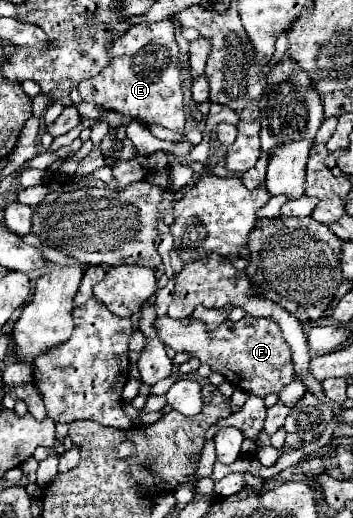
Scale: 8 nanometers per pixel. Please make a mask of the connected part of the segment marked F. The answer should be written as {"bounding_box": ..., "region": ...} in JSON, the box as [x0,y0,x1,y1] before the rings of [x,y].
{"bounding_box":[153,316,295,398],"region":[[[159,316],[153,326],[159,340],[175,352],[187,352],[189,356],[199,358],[203,364],[209,364],[211,370],[223,374],[235,388],[253,392],[261,398],[271,392],[279,394],[279,390],[295,378],[291,350],[281,336],[281,328],[271,318],[243,316],[239,322],[225,320],[213,332],[207,332],[203,322],[189,318],[173,320],[169,316]]]}

